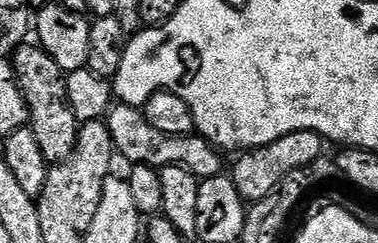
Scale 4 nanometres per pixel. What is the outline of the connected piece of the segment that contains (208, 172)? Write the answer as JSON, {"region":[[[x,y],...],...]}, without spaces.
{"region":[[[119,103],[112,106],[105,116],[105,122],[109,133],[113,137],[113,145],[120,156],[128,159],[128,164],[136,167],[153,167],[162,169],[165,167],[184,167],[189,173],[193,173],[201,181],[209,177],[217,177],[224,174],[224,156],[220,148],[213,146],[202,135],[182,135],[173,137],[169,133],[161,133],[145,121],[142,110],[131,107],[127,103]]]}

